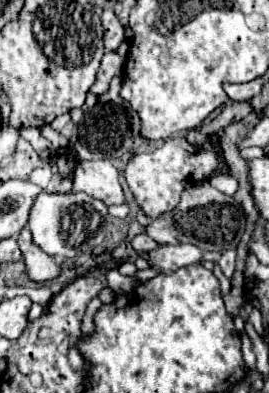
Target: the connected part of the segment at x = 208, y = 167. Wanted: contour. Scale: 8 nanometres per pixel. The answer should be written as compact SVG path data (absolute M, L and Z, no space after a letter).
M172 137L172 139L166 139L166 143L154 153L134 155L126 165L126 181L138 205L146 213L146 217L156 219L164 213L174 211L180 203L182 191L192 187L194 183L210 179L212 173L216 173L218 165L220 165L218 151L208 151L208 149L190 145L184 137Z

